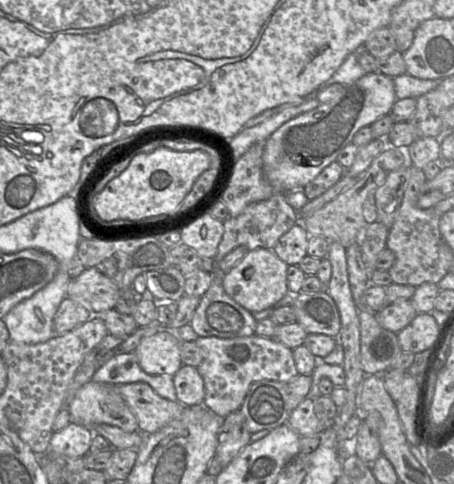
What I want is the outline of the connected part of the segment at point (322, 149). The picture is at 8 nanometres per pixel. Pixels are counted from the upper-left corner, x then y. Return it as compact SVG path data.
M367 73L343 90L331 101L320 103L318 107L290 119L264 143L263 172L265 179L277 193L289 193L303 188L315 179L328 165L337 161L339 153L352 143L354 135L365 126L370 126L379 118L389 115L397 99L393 78L382 73Z

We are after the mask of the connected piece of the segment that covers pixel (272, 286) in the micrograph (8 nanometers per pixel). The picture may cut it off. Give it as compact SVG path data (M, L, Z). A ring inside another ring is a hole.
M270 249L249 250L228 273L222 275L222 285L229 297L249 312L259 312L274 306L288 292L288 266Z

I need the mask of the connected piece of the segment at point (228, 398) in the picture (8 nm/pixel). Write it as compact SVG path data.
M253 335L226 339L211 336L198 337L195 343L203 355L202 363L196 367L204 381L203 405L222 418L240 409L253 382L288 381L299 374L293 357L293 349L274 338Z

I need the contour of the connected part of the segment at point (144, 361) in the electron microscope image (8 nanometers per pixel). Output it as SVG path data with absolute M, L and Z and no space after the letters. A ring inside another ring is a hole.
M168 332L144 338L133 351L139 366L148 374L173 376L182 366L180 341Z

